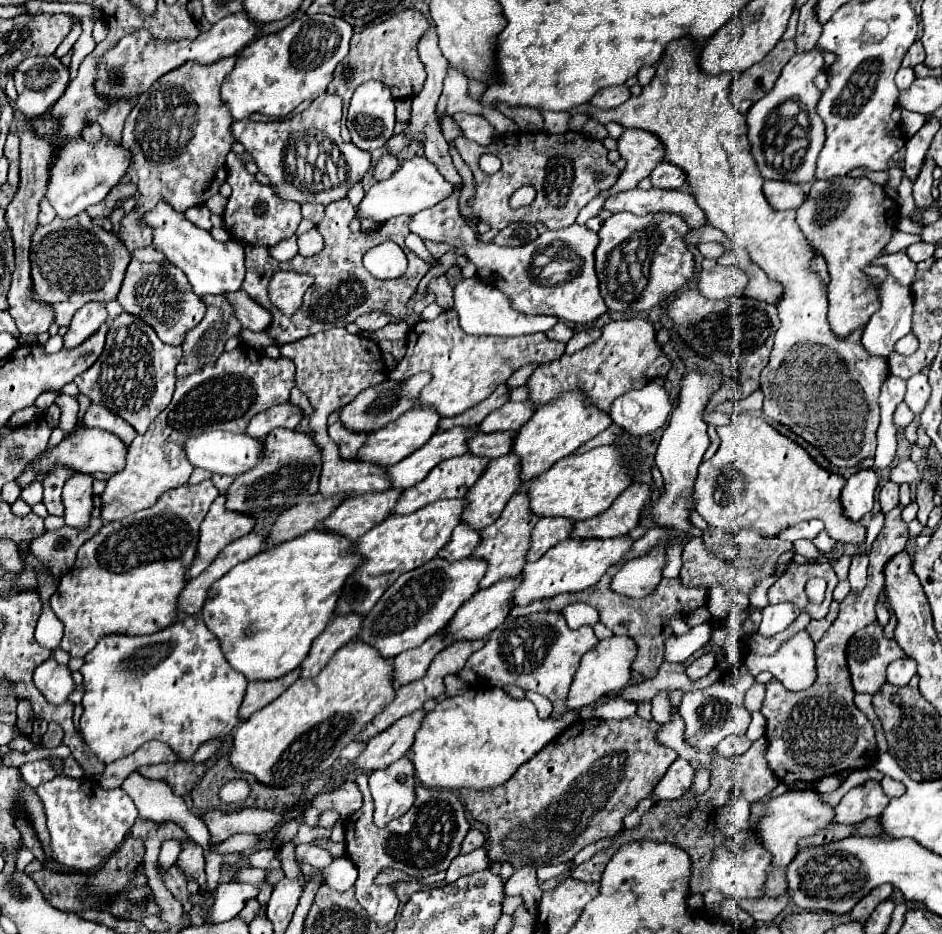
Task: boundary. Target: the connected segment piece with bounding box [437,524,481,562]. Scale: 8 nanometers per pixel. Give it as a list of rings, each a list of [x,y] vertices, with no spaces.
[[[459,524],[455,530],[453,530],[453,536],[451,540],[443,546],[443,550],[437,554],[439,558],[447,560],[447,562],[455,562],[455,560],[461,560],[461,558],[467,558],[473,548],[479,544],[479,532],[471,530],[469,526],[465,524]]]

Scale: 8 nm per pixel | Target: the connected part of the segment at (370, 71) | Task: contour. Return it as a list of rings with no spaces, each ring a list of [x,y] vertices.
[[[403,10],[399,14],[393,14],[389,20],[381,22],[381,24],[367,26],[353,34],[351,50],[337,64],[337,70],[333,72],[333,80],[329,82],[329,88],[327,88],[327,92],[337,94],[342,98],[341,137],[345,142],[351,142],[351,136],[346,126],[349,103],[355,88],[361,86],[363,82],[367,82],[367,80],[383,82],[385,86],[389,86],[393,98],[411,98],[421,92],[421,86],[425,82],[425,68],[417,56],[417,42],[427,28],[429,28],[429,22],[419,10]]]

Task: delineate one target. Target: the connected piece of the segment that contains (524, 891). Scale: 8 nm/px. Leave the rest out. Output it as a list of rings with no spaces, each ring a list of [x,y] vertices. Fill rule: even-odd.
[[[524,866],[518,869],[518,876],[512,876],[505,884],[507,896],[521,896],[527,912],[537,914],[542,891],[534,866]]]

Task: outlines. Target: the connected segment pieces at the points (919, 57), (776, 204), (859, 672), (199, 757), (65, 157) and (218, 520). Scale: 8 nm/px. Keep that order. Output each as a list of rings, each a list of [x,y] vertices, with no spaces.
[[[919,40],[913,42],[913,46],[907,50],[907,54],[903,56],[903,64],[901,66],[909,66],[909,68],[915,68],[917,64],[921,64],[925,58],[925,52],[923,52],[923,46]]]
[[[765,180],[763,194],[765,194],[769,206],[773,206],[775,210],[799,208],[803,204],[803,200],[805,200],[801,186],[799,184],[791,184],[791,182]]]
[[[879,622],[853,634],[847,646],[847,666],[855,692],[875,694],[885,682],[887,666],[897,658],[905,658],[905,652],[895,640],[883,636],[883,626]]]
[[[211,740],[209,744],[203,744],[197,752],[195,752],[195,756],[193,756],[193,762],[195,764],[201,764],[201,762],[205,762],[205,760],[209,760],[213,754],[215,754],[215,750],[221,746],[221,740]]]
[[[105,134],[99,142],[91,144],[83,138],[73,138],[73,142],[63,142],[61,150],[57,152],[57,158],[53,160],[53,166],[49,168],[49,190],[47,200],[61,218],[73,218],[79,212],[87,210],[93,204],[99,204],[105,200],[105,196],[111,192],[113,186],[119,184],[119,180],[125,176],[127,166],[131,162],[129,150],[123,146],[117,146],[117,142],[109,142]]]
[[[219,494],[201,524],[199,546],[197,546],[193,566],[189,566],[187,580],[199,576],[227,544],[249,534],[253,526],[255,526],[255,520],[251,516],[225,510],[225,496]]]

